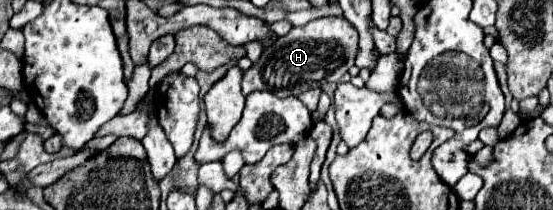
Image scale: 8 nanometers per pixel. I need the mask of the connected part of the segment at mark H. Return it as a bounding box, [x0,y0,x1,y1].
[242,17,358,97]

